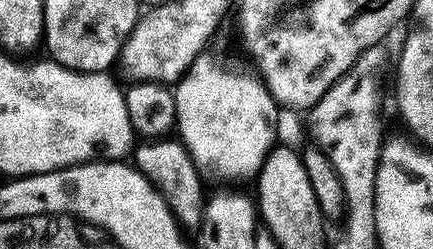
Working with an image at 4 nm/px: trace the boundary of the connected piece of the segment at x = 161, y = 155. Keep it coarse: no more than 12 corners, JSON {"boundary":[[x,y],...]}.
{"boundary":[[178,138],[140,143],[139,173],[180,229],[203,222],[204,177]]}

